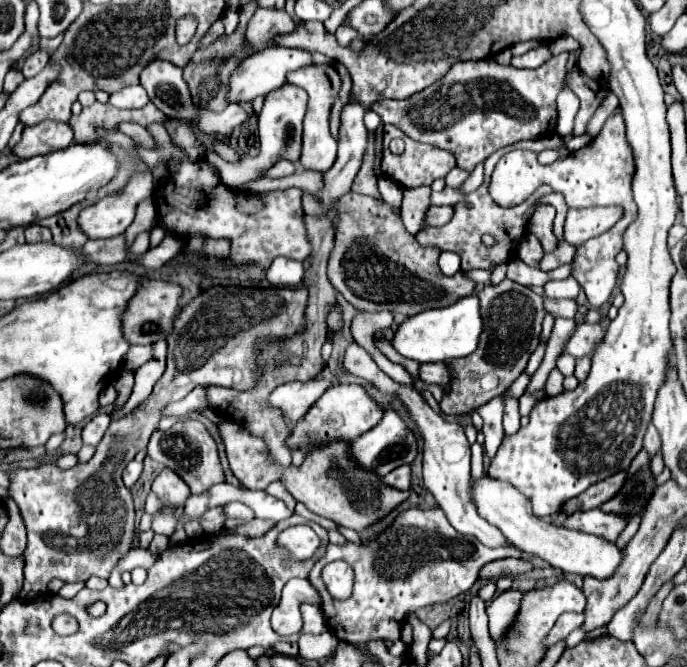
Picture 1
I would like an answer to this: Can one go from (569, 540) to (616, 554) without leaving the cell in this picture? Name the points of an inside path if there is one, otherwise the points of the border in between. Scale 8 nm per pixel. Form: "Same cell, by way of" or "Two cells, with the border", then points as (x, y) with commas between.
Same cell, by way of (593, 552)

